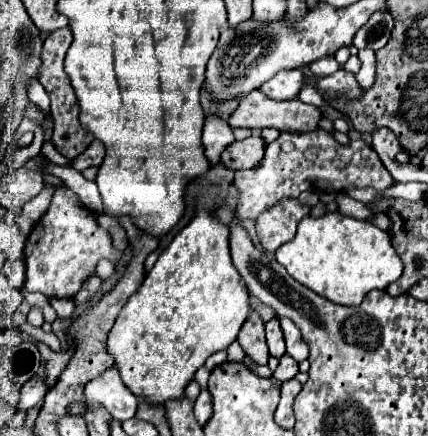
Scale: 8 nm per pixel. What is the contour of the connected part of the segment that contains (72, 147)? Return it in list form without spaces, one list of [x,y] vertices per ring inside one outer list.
[[[62,27],[62,29],[56,29],[52,31],[46,39],[44,39],[44,45],[42,45],[42,65],[38,69],[38,81],[44,85],[48,97],[50,97],[50,111],[52,111],[52,119],[54,119],[54,133],[52,133],[52,141],[56,145],[56,149],[68,157],[68,159],[74,159],[76,155],[80,155],[92,141],[92,133],[88,133],[86,129],[82,129],[80,121],[78,121],[78,101],[76,101],[76,95],[74,95],[74,89],[68,81],[68,75],[64,73],[62,69],[62,61],[64,61],[64,55],[68,51],[72,43],[72,33],[70,33],[70,27]]]

